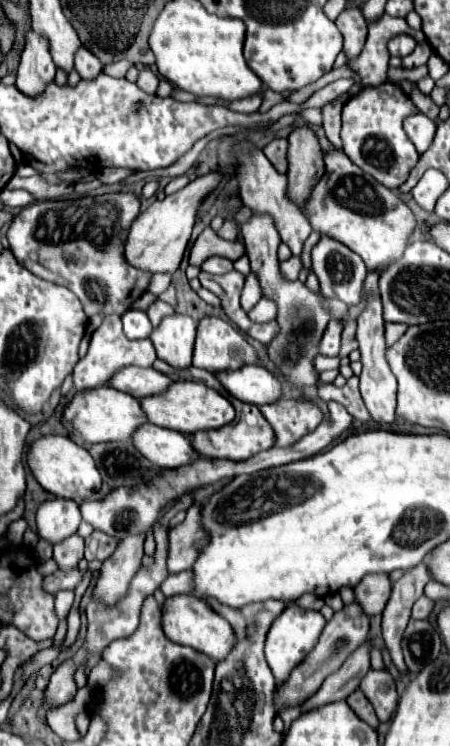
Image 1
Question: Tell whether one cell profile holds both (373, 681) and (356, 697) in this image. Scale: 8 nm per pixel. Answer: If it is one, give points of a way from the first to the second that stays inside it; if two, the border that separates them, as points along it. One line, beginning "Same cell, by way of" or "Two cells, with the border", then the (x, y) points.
Two cells, with the border (359, 689), (375, 708), (381, 723)

